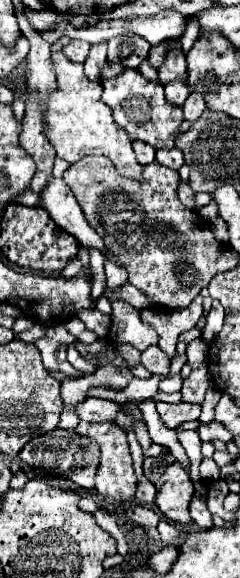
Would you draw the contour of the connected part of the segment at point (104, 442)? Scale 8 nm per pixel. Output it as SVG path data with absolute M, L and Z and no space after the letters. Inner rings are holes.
M80 421L74 431L80 437L96 441L96 445L100 449L100 465L96 471L94 491L104 497L118 499L118 501L134 499L136 475L132 469L132 457L130 457L130 449L128 449L128 441L126 441L126 431L122 427L118 427L116 423L86 423L86 421Z

